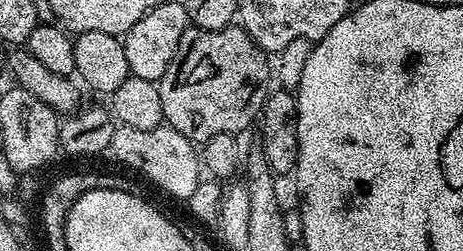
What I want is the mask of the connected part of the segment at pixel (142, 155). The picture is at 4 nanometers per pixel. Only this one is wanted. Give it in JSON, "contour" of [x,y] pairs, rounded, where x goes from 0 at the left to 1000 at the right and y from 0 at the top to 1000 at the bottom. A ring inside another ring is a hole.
{"contour":[[[255,494],[240,538],[233,606],[244,610],[257,653],[298,673],[317,717],[333,721],[352,765],[374,785],[408,789],[438,705],[438,661],[419,566],[363,506],[298,522],[292,506]]]}

